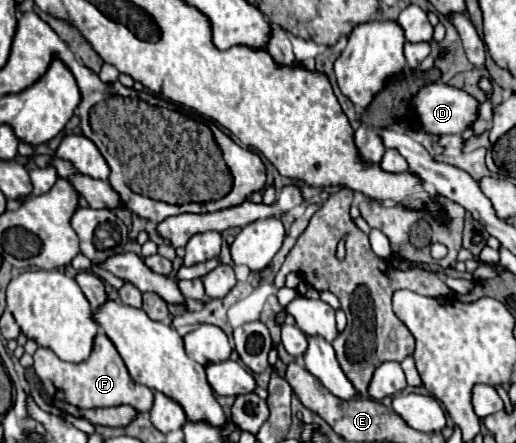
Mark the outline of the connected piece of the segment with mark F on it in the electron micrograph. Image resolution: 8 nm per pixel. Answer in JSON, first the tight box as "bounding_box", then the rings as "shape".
{"bounding_box":[33,332,153,412],"shape":[[[105,332],[97,334],[91,356],[81,364],[63,362],[49,348],[37,348],[33,358],[35,358],[33,368],[35,368],[43,388],[47,390],[47,394],[53,398],[59,398],[57,394],[61,394],[61,398],[65,402],[69,402],[77,408],[93,408],[93,406],[101,408],[101,406],[129,404],[137,412],[149,412],[149,408],[153,406],[153,392],[147,386],[131,380],[131,376],[125,368],[125,362],[121,360],[115,344],[105,336]]]}

